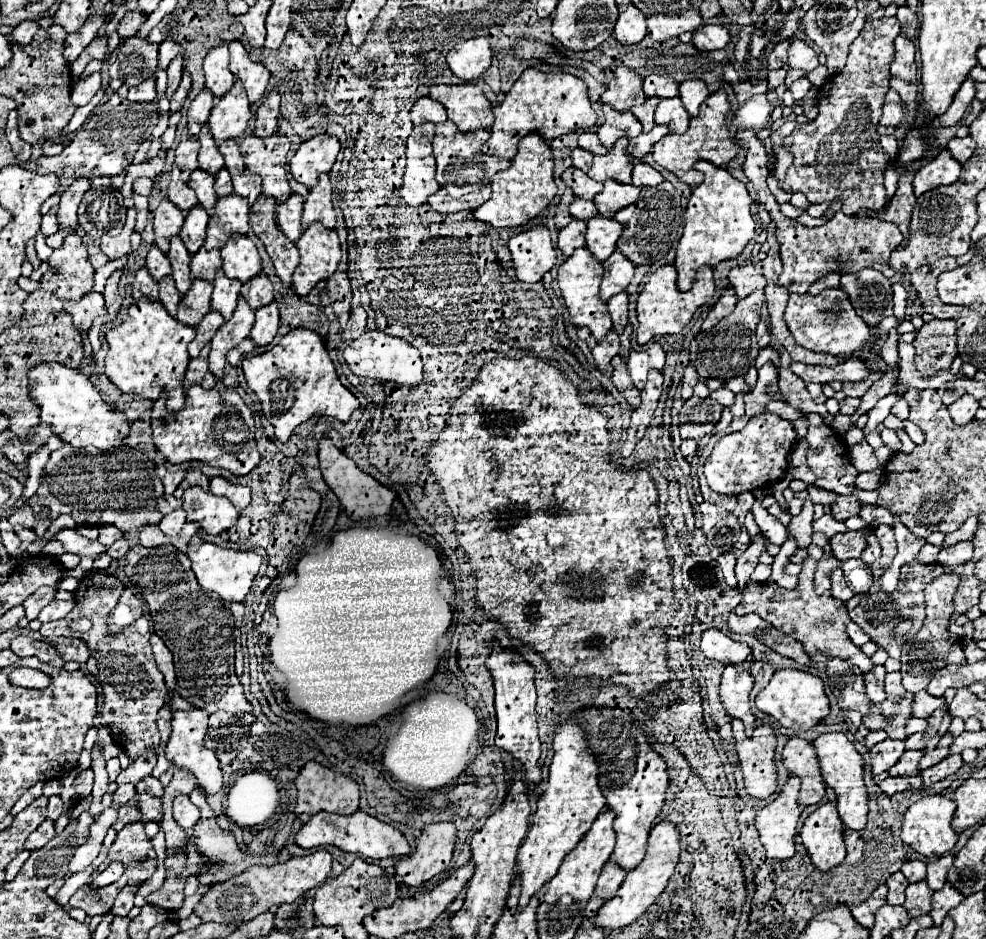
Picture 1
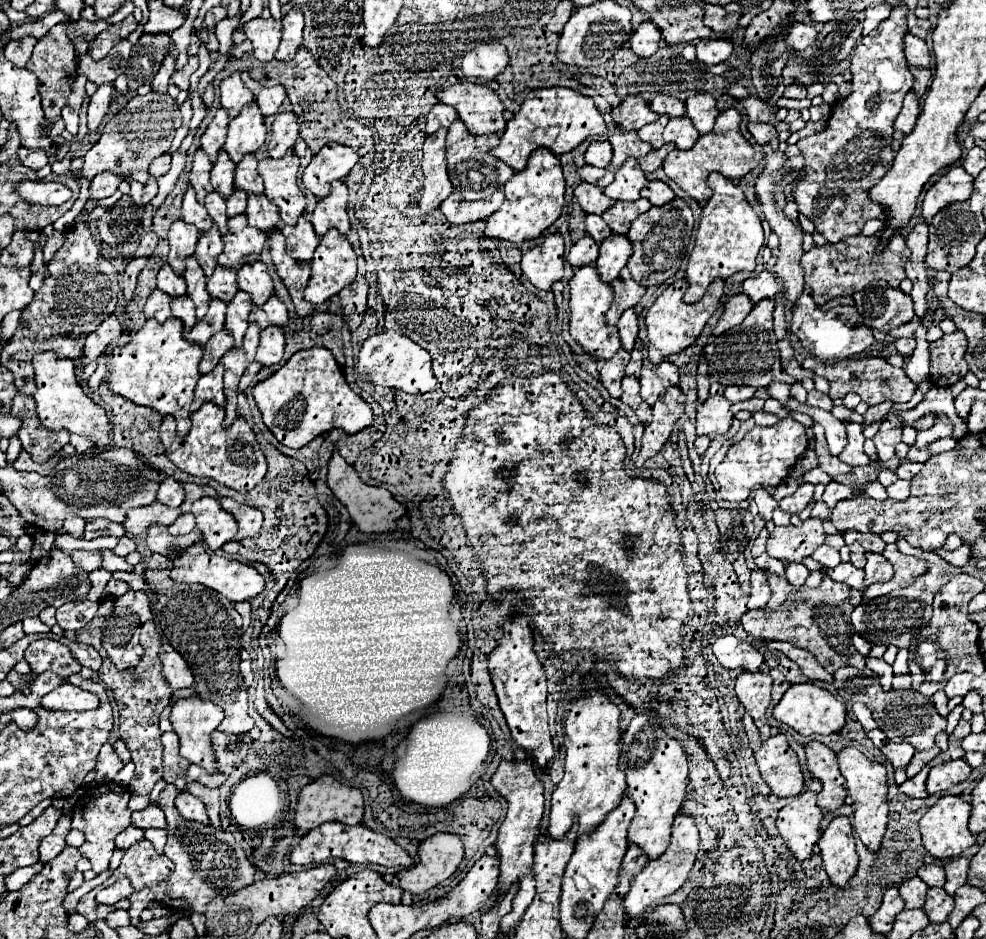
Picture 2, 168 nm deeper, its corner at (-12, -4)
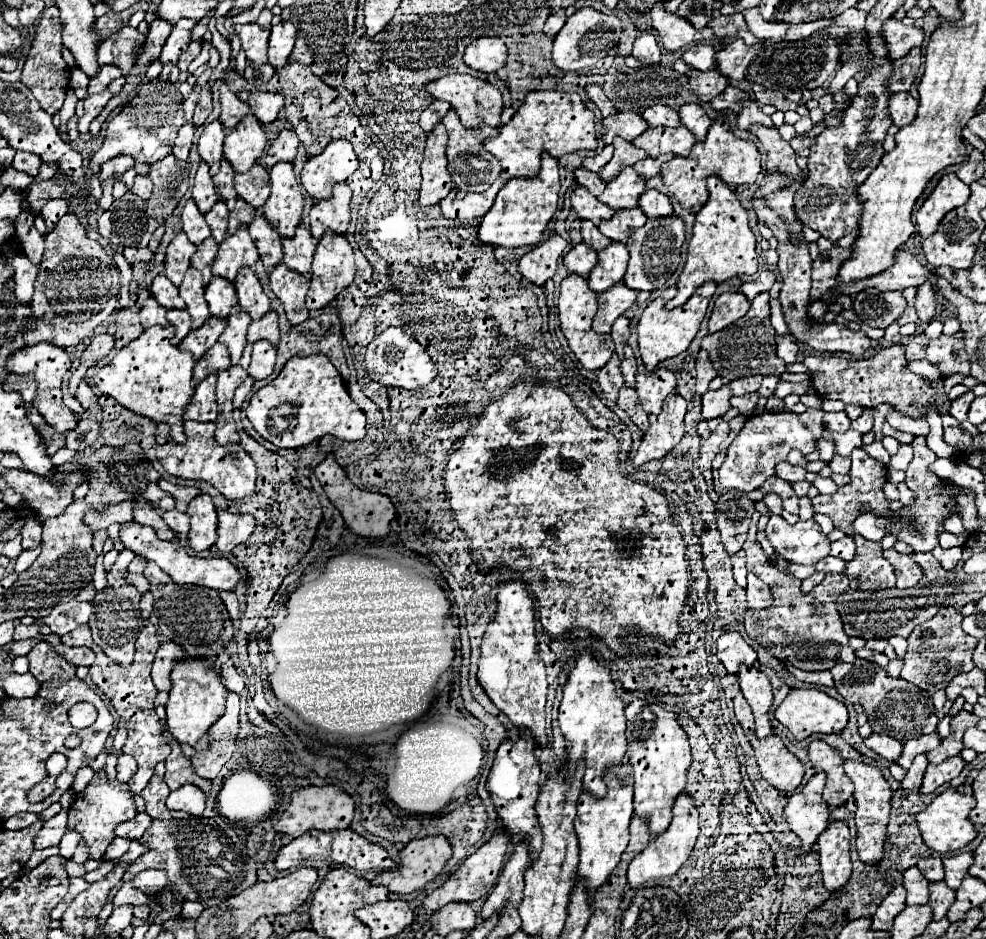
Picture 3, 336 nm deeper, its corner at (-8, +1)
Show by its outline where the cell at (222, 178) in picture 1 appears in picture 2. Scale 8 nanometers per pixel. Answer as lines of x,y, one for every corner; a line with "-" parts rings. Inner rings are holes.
236,189
230,195
230,199
226,201
226,205
228,205
228,217
234,217
234,215
244,213
246,211
246,193
240,191
240,189

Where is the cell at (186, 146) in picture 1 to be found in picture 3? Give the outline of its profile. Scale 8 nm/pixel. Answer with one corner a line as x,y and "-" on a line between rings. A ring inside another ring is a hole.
202,160
198,166
198,172
194,176
194,186
192,186
192,198
196,202
196,206
200,208
200,212
208,212
212,208
212,204
218,200
218,194
214,190
212,184
212,176
208,172
208,164

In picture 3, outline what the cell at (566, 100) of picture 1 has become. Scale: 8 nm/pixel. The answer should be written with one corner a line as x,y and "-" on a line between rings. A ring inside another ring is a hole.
556,90
528,92
512,120
500,128
498,136
484,140
484,148
494,154
504,172
512,178
534,176
540,170
540,154
548,152
554,158
576,150
594,150
598,144
594,128
594,112
588,110
578,94

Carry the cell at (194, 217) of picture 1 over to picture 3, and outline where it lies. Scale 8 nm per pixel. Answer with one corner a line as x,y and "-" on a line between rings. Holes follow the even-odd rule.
210,236
210,238
206,238
206,242
202,242
202,244
198,246
196,254
194,254
192,260
190,260
190,264
192,264
196,270
202,272
202,276
204,276
204,286
206,286
206,284
210,282
210,278
212,278
212,270
210,270
210,268
212,268
216,250
218,250
218,244
216,244
216,240

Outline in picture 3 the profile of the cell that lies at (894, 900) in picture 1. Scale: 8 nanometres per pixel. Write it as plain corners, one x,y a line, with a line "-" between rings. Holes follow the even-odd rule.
908,868
904,872
904,888
908,890
906,904
926,904
928,902
928,880
920,874
920,870

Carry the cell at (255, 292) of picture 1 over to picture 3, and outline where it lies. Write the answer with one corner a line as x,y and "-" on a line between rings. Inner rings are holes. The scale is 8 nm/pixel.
274,310
266,312
262,318
254,320
248,328
248,342
256,342
256,340
270,340
272,344
280,342
280,328
278,328
278,316

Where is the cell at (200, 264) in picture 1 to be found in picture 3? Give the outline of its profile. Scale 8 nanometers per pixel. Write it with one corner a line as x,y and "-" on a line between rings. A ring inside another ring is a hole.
212,276
210,284
206,286
206,302
214,316
228,316
230,308
236,304
236,290
234,284
226,278

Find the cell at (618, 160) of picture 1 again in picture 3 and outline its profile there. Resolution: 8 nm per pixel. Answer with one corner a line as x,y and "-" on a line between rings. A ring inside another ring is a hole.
626,166
614,180
606,184
604,192
598,198
614,210
634,208
638,206
638,196
644,190
646,190
646,180
632,166

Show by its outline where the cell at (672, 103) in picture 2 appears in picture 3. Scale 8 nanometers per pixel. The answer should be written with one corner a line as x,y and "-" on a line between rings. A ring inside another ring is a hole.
654,104
648,106
642,112
642,118
648,120
650,126
680,126
680,118
678,118
678,110
670,108
670,106
662,106
662,104

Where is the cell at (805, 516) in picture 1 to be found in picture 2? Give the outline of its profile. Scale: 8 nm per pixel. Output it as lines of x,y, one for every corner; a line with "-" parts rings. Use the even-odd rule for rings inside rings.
806,519
800,527
776,527
768,537
766,553
784,563
800,563
804,557
810,557
824,539
826,533
822,529
822,521

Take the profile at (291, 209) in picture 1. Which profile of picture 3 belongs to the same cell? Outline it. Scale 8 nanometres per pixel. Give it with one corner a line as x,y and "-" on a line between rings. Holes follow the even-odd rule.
298,226
292,238
282,238
282,246
284,246
282,262
290,270
296,270
300,274
310,274
310,264
312,264
316,244
318,240
310,234
310,230
304,226

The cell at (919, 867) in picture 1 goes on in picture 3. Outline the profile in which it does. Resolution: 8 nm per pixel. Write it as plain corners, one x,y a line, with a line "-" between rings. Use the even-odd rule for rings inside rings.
926,858
926,860
920,860
916,866
920,868
920,872
930,882
936,882
936,880
944,878
944,868
942,868
942,860
940,858

